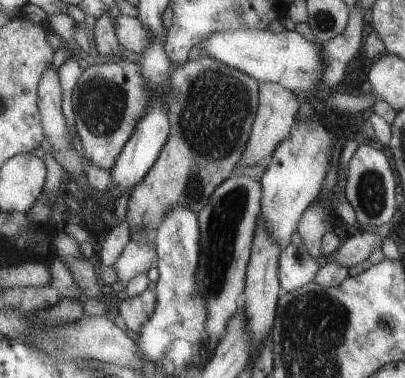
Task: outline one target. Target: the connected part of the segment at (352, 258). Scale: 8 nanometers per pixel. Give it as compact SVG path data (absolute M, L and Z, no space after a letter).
M367 231L357 233L357 235L353 235L346 242L343 242L339 249L327 260L351 268L368 259L373 249L382 247L383 241L383 237L380 237L377 233L367 233Z

